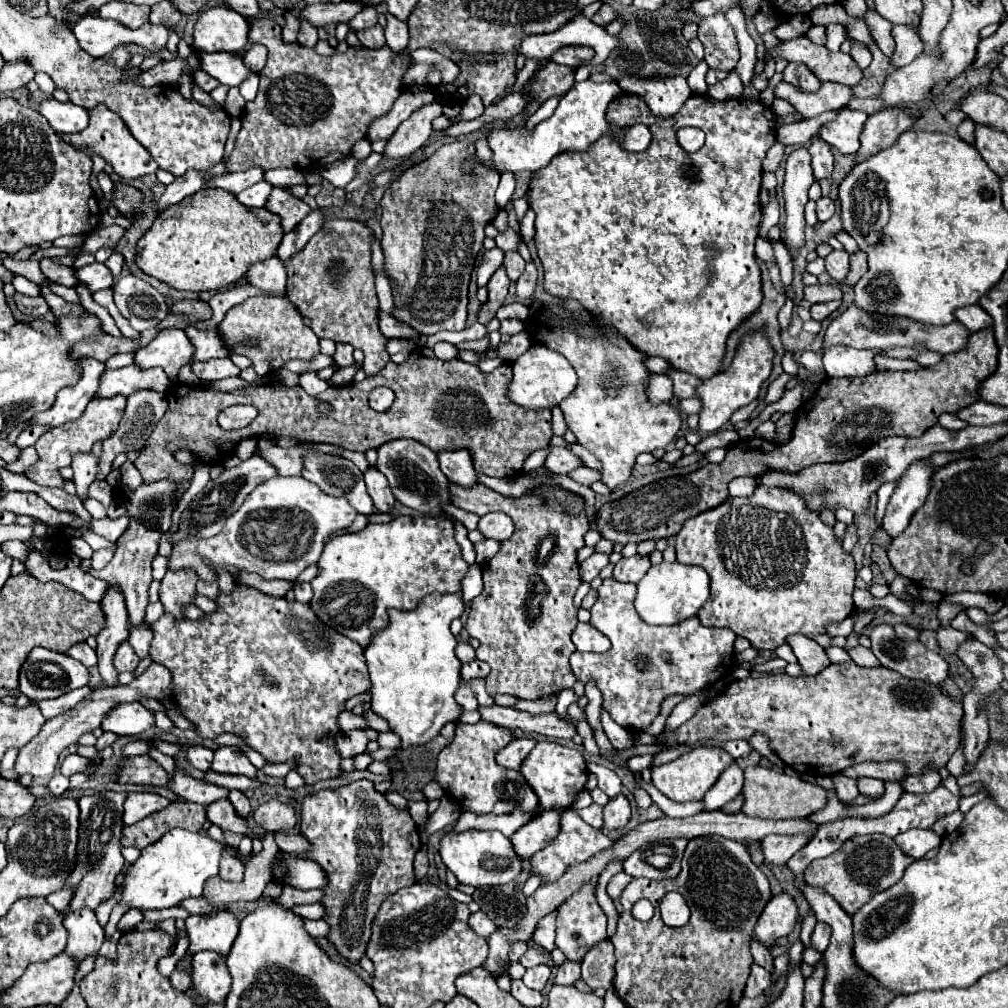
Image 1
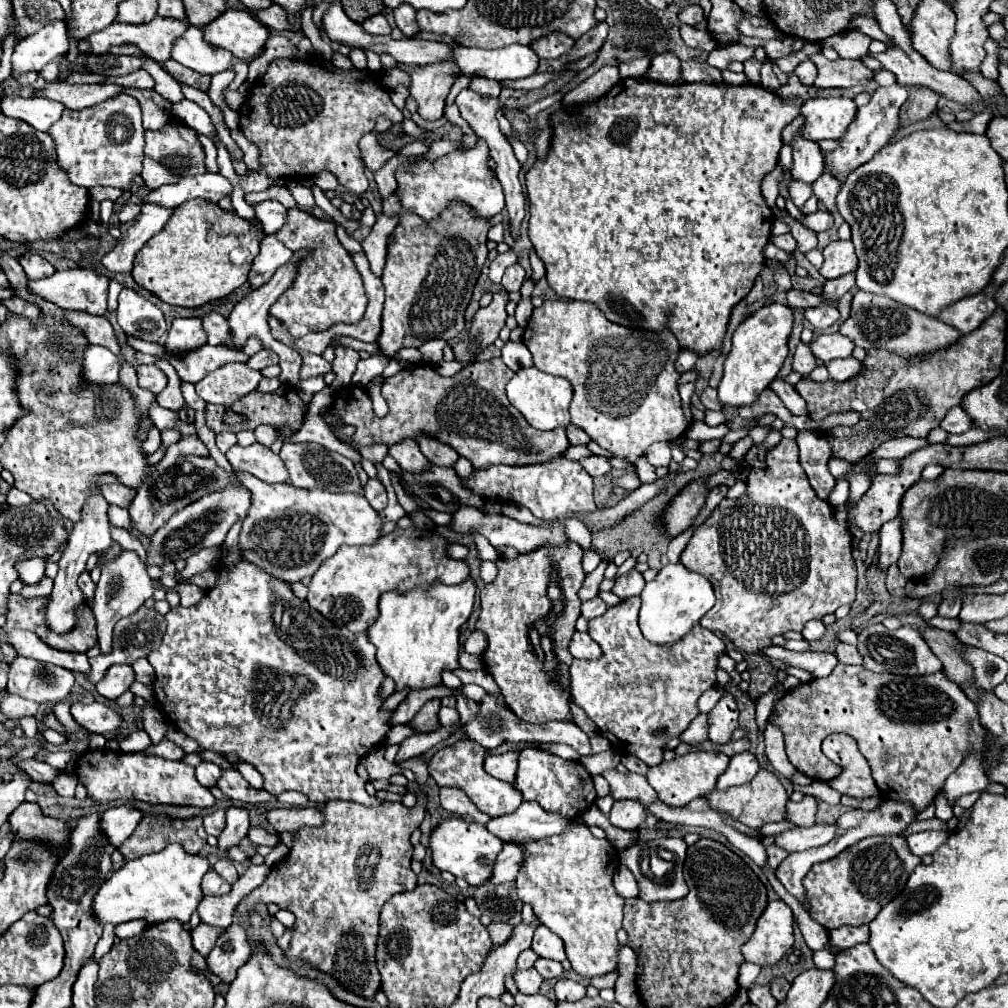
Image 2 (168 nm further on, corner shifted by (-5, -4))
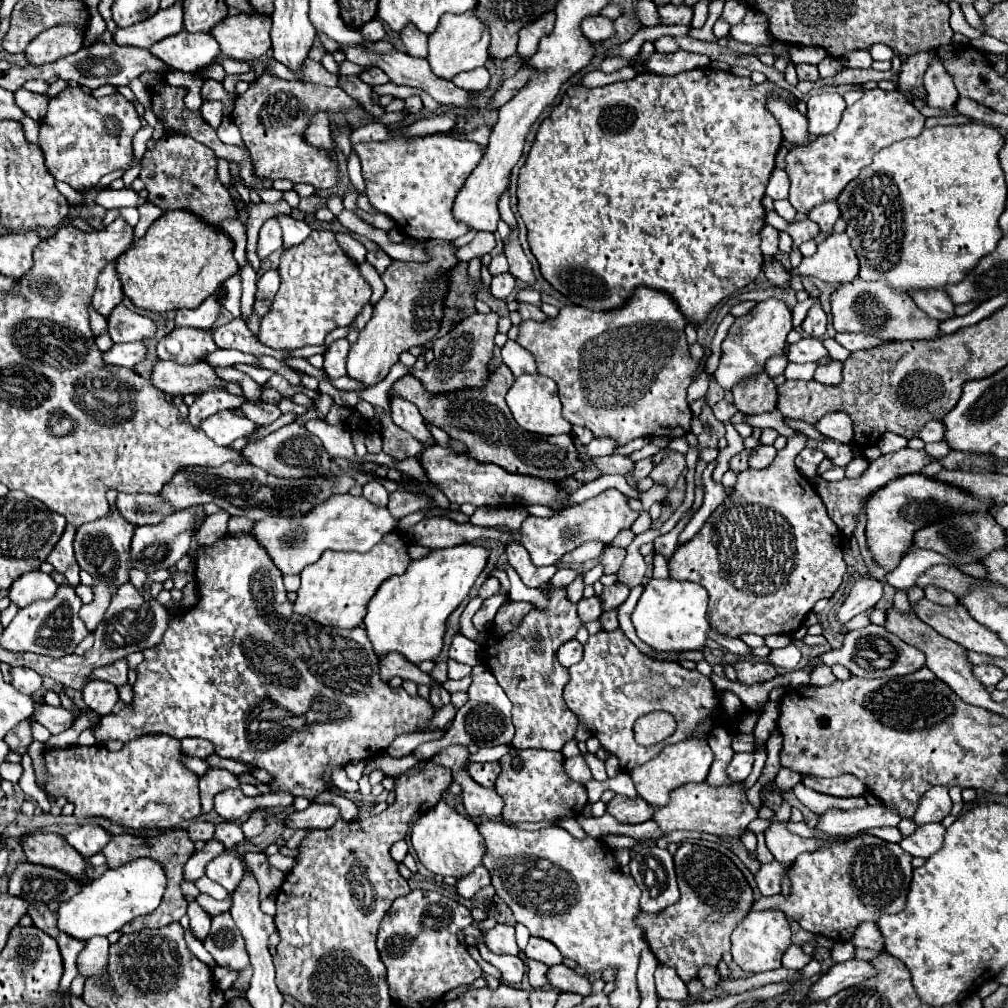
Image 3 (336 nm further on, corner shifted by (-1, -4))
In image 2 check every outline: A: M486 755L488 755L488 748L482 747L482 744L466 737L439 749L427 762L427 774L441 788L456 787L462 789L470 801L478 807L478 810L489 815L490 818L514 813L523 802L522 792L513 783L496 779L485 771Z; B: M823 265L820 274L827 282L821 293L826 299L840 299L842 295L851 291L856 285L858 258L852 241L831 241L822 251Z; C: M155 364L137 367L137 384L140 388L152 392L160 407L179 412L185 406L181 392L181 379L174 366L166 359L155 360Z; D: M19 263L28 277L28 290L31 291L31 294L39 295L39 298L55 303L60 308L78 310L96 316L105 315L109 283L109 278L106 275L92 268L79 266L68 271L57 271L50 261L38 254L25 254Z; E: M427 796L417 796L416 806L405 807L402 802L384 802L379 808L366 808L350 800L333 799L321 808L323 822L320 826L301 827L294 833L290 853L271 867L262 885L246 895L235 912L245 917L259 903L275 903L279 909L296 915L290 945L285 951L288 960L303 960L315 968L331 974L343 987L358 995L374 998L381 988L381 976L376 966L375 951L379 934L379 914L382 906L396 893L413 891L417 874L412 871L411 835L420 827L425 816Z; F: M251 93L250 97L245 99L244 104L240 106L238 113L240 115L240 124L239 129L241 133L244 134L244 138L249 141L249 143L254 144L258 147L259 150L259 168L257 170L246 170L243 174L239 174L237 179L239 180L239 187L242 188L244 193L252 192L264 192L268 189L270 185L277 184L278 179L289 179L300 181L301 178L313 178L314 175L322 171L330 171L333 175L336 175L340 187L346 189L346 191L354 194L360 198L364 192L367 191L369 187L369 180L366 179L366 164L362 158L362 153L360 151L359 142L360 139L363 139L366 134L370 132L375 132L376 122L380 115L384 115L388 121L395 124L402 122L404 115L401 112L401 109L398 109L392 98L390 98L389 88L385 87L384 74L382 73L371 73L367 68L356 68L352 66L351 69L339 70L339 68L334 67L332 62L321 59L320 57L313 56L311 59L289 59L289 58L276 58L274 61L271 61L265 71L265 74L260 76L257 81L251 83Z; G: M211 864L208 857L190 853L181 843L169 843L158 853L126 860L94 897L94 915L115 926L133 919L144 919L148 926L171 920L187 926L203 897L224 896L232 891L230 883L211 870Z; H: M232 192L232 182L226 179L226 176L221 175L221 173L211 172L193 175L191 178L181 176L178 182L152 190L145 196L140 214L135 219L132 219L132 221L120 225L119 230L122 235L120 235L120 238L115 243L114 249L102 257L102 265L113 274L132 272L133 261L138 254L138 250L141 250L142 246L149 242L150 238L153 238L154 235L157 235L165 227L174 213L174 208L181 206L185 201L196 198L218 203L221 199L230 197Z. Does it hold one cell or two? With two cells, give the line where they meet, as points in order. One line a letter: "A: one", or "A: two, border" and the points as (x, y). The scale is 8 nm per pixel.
A: one
B: two, border (855, 271), (841, 276), (827, 281)
C: two, border (155, 363), (167, 379), (164, 388), (155, 396)
D: two, border (56, 272), (43, 278), (28, 280)
E: one
F: one
G: two, border (210, 870), (204, 875), (200, 883), (204, 896)
H: two, border (144, 201), (162, 203), (173, 208)

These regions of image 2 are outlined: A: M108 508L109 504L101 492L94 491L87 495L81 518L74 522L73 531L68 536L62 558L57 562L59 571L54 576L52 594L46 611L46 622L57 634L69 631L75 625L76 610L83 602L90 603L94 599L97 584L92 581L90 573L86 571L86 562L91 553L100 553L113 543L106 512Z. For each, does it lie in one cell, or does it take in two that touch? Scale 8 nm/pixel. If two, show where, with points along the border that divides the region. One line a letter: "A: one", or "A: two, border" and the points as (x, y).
A: two, border (85, 569), (78, 576), (76, 583), (87, 601)

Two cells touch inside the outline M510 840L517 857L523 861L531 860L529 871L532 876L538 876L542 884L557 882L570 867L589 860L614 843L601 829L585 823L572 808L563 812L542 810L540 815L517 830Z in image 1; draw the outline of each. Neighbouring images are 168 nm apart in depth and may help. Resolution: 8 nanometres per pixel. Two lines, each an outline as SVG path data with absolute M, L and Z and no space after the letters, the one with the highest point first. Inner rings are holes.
M566 809L561 813L557 837L547 847L540 849L531 857L529 871L532 876L538 876L542 880L542 884L555 883L570 867L589 860L596 853L608 849L613 843L614 841L611 841L601 829L585 823L577 810Z
M542 810L540 815L530 819L510 837L517 857L531 860L540 849L547 847L557 837L562 811Z

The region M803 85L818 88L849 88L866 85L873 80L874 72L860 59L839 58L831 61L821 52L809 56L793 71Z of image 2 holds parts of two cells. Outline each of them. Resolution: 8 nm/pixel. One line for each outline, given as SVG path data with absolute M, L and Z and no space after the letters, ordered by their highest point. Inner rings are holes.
M821 52L814 53L808 59L817 67L817 77L813 85L824 90L866 85L873 80L873 70L860 59L839 58L831 61Z
M809 59L799 63L793 71L793 74L797 75L798 80L803 85L810 86L814 84L817 77L817 67Z

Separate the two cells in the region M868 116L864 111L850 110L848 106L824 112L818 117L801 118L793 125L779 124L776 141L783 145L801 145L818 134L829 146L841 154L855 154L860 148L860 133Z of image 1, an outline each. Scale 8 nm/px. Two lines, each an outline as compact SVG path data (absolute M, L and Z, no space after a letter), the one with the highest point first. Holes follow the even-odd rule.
M848 106L837 110L836 118L827 121L818 130L818 137L841 154L855 154L860 148L860 133L868 116L864 111L850 110Z
M831 110L818 115L818 117L801 118L798 122L793 122L793 125L779 124L776 141L786 146L807 143L811 137L818 134L821 125L836 118L836 112L836 110Z

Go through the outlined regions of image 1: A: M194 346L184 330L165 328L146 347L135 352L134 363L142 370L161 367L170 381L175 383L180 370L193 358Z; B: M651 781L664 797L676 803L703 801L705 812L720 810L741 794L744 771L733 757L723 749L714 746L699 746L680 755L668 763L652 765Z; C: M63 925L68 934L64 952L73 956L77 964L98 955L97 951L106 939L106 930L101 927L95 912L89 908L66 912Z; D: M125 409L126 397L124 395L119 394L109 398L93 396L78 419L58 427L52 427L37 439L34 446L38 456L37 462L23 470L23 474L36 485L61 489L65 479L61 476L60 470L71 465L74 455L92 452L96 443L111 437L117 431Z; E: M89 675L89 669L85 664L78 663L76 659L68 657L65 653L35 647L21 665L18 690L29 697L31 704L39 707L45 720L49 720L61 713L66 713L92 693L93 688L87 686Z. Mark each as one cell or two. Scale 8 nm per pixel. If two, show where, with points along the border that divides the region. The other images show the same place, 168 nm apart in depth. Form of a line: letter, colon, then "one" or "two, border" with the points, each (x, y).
A: one
B: two, border (734, 763), (729, 765), (719, 775), (704, 793), (702, 799)
C: one
D: one
E: two, border (86, 686), (77, 687), (65, 694), (52, 698), (31, 700)

